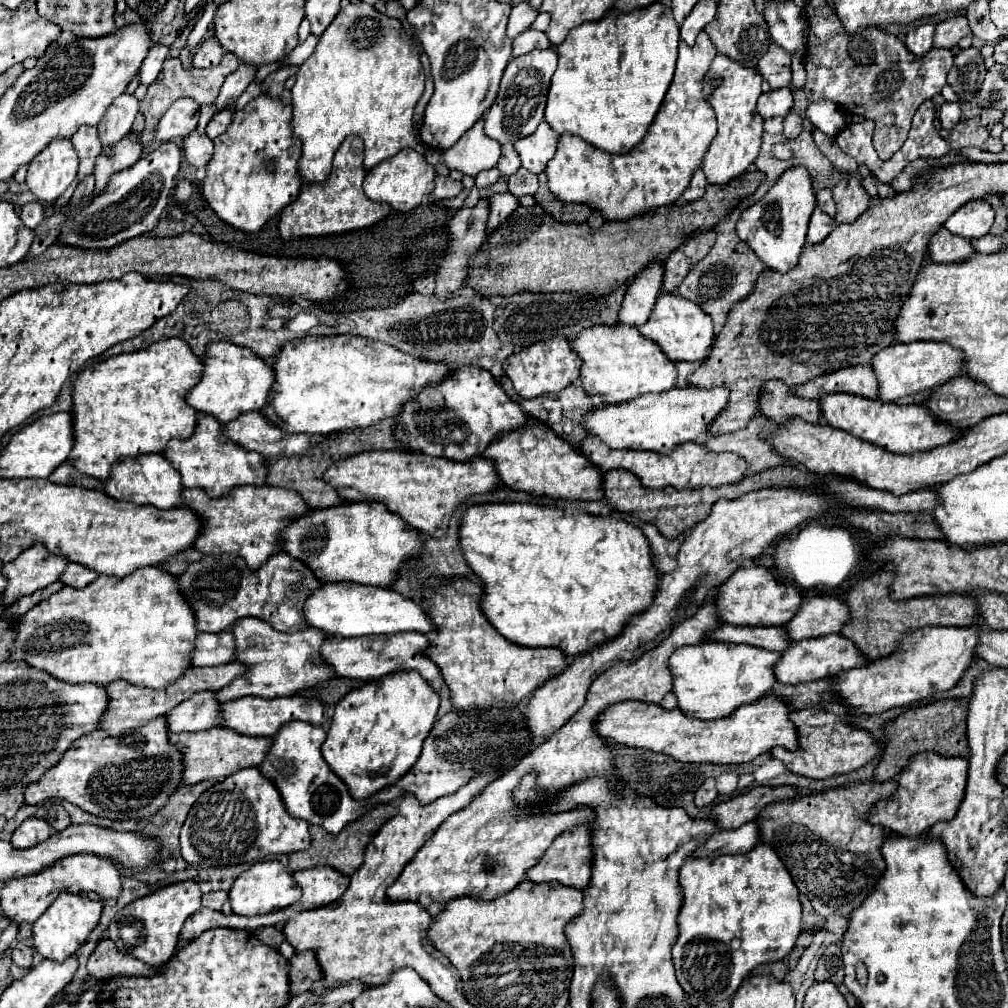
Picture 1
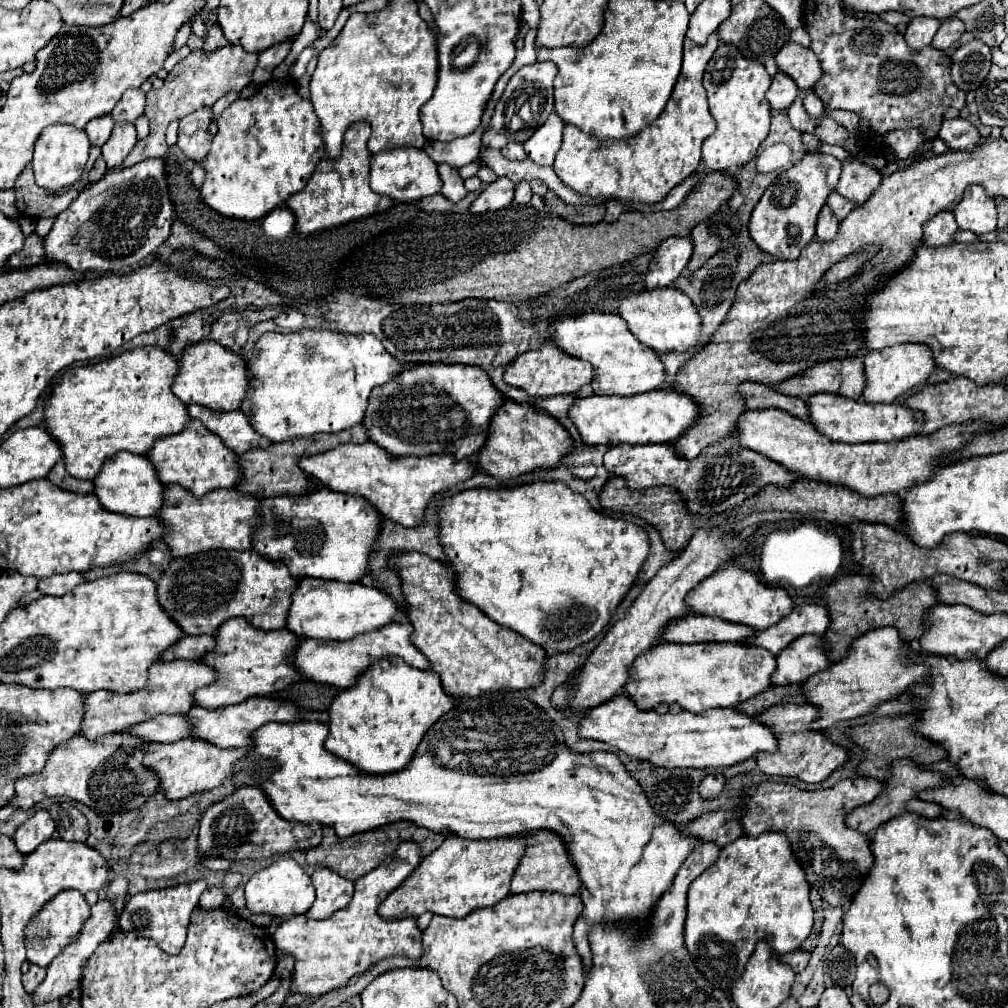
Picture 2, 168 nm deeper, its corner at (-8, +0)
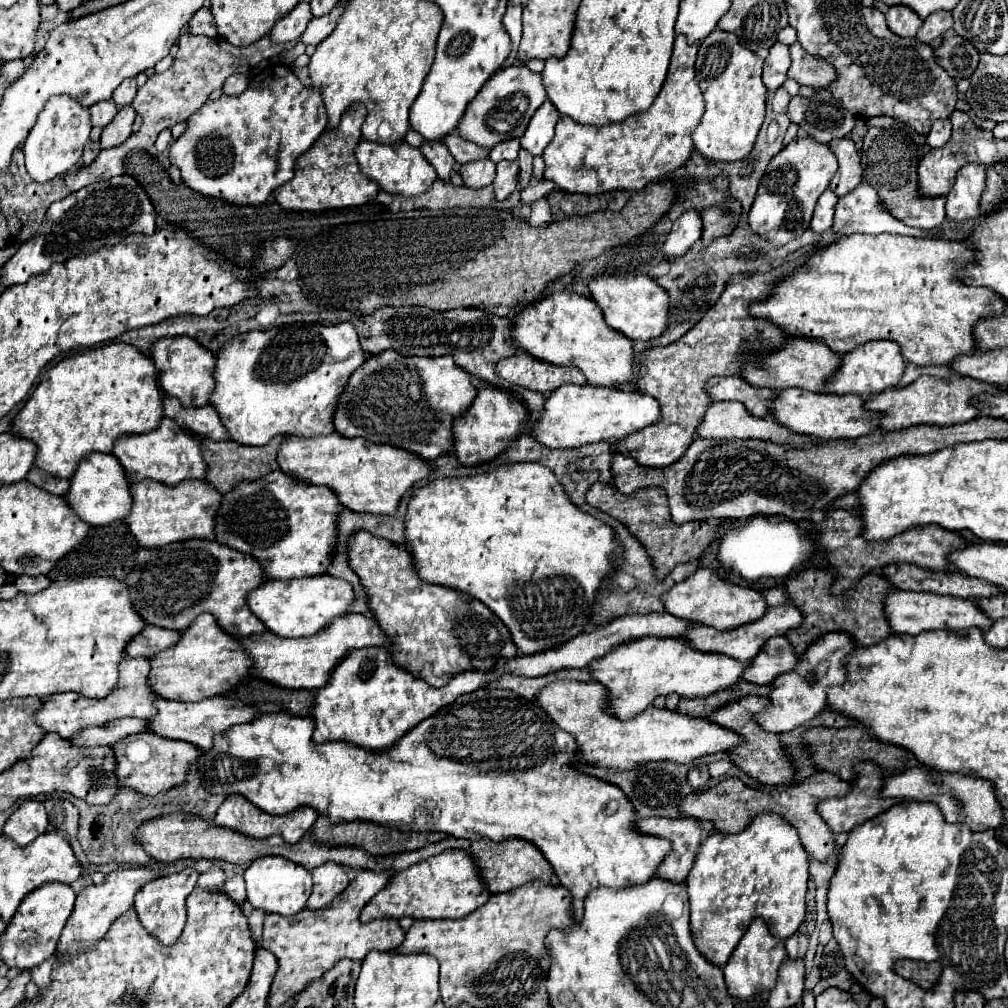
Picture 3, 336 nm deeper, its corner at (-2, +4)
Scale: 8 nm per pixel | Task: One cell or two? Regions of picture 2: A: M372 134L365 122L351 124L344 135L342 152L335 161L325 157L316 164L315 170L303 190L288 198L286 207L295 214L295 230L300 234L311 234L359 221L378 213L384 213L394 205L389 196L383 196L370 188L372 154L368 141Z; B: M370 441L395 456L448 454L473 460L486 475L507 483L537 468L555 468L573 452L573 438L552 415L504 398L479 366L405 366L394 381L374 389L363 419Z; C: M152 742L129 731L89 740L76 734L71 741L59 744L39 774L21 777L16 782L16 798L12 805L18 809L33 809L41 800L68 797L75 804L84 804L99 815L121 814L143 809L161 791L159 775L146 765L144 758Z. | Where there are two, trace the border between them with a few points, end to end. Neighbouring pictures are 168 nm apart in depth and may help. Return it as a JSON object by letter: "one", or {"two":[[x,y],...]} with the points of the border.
{"A":"one","B":{"two":[[506,399],[490,419],[489,434],[486,442],[474,458]]},"C":"one"}

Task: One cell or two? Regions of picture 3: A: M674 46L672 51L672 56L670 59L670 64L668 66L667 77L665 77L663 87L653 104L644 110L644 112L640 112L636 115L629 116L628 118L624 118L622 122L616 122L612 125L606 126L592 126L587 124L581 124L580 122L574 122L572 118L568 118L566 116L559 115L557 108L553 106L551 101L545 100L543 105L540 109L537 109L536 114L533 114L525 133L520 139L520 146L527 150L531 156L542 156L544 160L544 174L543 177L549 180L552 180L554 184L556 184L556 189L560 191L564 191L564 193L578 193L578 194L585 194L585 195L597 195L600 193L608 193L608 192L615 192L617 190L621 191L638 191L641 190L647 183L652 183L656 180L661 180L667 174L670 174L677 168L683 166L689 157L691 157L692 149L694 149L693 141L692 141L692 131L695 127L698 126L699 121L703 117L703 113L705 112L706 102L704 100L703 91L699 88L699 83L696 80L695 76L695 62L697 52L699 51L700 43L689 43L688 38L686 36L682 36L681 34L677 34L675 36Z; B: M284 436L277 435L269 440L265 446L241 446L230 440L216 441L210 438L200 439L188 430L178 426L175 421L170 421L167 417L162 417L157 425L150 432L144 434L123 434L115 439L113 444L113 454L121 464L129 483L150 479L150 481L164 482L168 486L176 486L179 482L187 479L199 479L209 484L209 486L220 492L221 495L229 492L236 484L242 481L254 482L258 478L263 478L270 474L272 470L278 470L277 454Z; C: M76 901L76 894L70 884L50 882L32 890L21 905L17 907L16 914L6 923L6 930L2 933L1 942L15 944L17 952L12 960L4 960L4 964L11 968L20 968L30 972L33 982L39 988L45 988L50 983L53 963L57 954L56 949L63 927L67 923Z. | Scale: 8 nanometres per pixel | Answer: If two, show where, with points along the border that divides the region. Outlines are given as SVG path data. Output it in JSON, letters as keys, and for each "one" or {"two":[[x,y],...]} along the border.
{"A":{"two":[[560,115],[555,124],[553,135],[545,146],[542,155]]},"B":{"two":[[200,439],[201,457],[206,466],[202,478]]},"C":{"two":[[55,954],[41,963],[27,970]]}}

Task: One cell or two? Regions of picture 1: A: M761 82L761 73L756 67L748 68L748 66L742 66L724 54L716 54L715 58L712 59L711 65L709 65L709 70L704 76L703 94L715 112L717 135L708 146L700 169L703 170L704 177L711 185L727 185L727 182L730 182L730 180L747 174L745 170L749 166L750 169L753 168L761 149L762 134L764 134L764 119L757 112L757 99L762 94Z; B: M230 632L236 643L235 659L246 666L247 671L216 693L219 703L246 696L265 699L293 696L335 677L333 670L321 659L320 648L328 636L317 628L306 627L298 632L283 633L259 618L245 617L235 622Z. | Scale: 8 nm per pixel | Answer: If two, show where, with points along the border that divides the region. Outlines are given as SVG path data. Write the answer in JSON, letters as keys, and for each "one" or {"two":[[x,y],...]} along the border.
{"A":"one","B":"one"}

